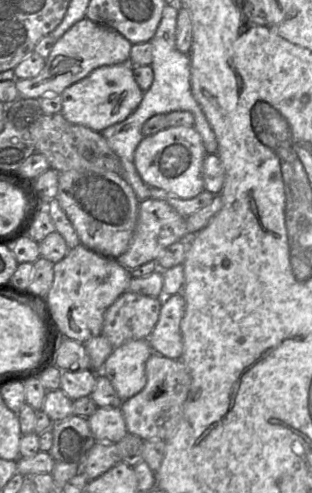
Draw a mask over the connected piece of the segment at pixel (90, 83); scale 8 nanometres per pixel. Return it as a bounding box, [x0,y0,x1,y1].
[61,61,144,132]

